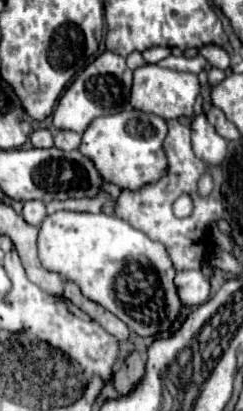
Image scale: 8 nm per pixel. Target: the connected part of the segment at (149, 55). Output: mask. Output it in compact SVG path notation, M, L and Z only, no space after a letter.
M149 47L143 51L143 57L147 63L157 63L157 61L165 59L169 53L171 53L169 47Z

